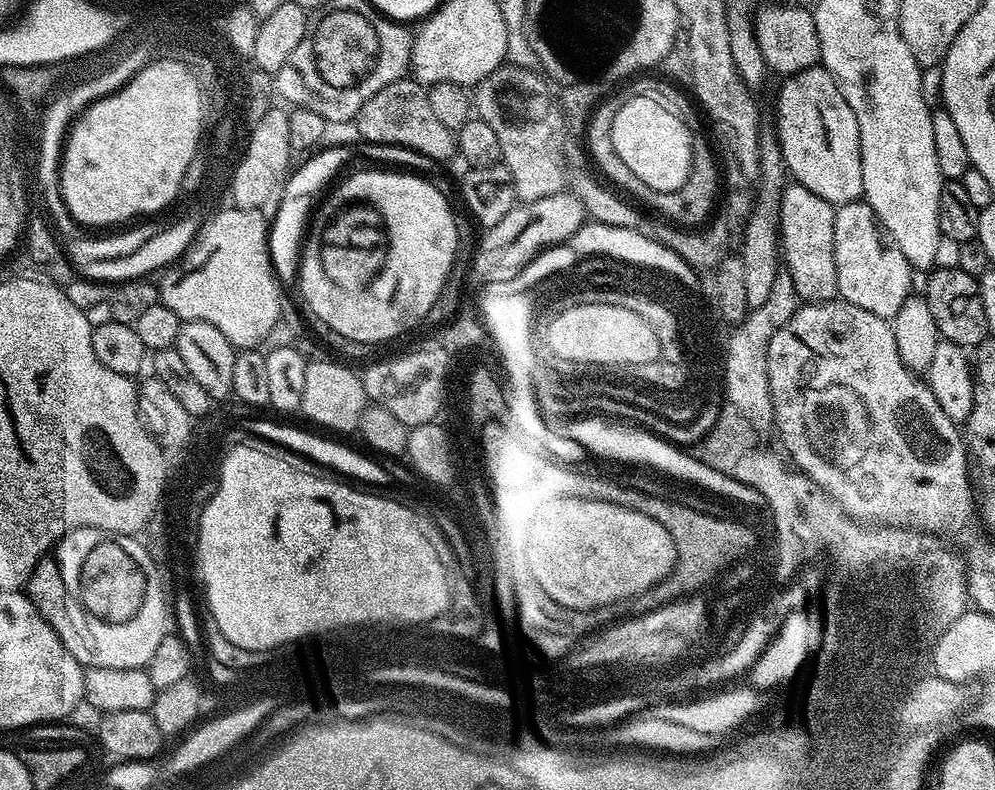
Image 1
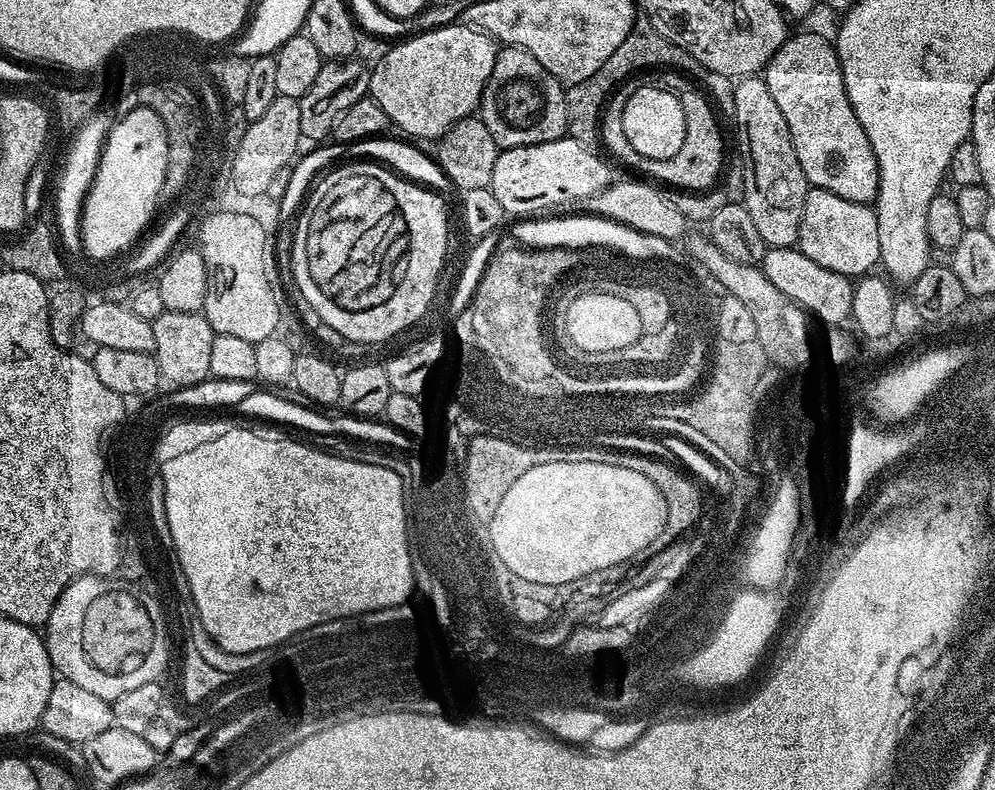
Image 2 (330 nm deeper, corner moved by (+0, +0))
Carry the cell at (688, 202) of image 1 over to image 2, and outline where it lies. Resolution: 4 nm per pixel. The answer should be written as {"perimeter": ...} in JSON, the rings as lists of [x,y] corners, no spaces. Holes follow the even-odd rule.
{"perimeter":[[[688,91],[682,96],[682,99],[684,101],[684,117],[686,118],[686,138],[682,138],[682,150],[678,150],[678,154],[674,154],[674,158],[655,160],[638,154],[638,150],[634,150],[634,146],[630,146],[630,142],[622,130],[622,120],[616,120],[616,104],[606,104],[603,109],[599,139],[602,144],[604,140],[605,146],[622,163],[629,164],[636,171],[633,173],[644,178],[651,178],[661,185],[673,184],[672,188],[676,190],[703,193],[705,190],[711,189],[711,184],[715,180],[717,183],[725,171],[726,153],[724,154],[724,136],[720,133],[721,121],[718,119],[713,101],[703,91]]]}

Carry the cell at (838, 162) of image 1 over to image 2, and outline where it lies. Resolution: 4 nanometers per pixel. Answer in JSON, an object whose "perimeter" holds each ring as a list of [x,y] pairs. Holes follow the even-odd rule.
{"perimeter":[[[816,32],[789,35],[788,41],[774,54],[774,58],[770,58],[762,75],[766,86],[770,86],[774,102],[778,102],[778,107],[782,109],[786,126],[790,126],[794,154],[798,154],[798,162],[802,162],[809,185],[830,190],[830,194],[838,194],[838,198],[846,198],[846,202],[871,205],[880,189],[880,171],[870,138],[866,138],[866,130],[862,130],[862,122],[858,122],[854,106],[850,106],[835,43]]]}

